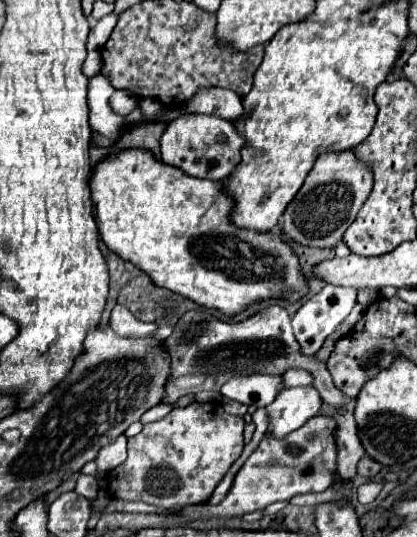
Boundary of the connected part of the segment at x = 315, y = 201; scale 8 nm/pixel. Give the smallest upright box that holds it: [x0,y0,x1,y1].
[282,151,372,247]

